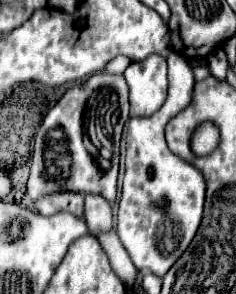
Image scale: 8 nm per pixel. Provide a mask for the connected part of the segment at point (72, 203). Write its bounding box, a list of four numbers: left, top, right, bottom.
[36,193,84,217]

